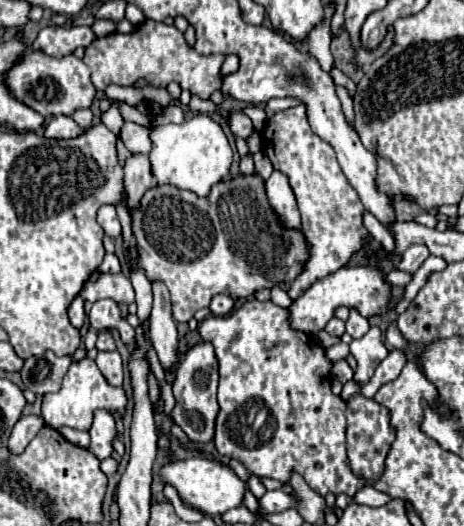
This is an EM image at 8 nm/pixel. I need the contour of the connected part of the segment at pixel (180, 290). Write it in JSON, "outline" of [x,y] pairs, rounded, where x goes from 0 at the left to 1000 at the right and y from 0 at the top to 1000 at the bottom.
{"outline":[[[513,331],[509,338],[474,342],[470,350],[461,350],[457,365],[440,376],[427,376],[418,365],[388,361],[371,350],[332,354],[315,361],[297,399],[280,403],[280,414],[284,414],[284,441],[293,452],[297,502],[323,536],[341,532],[362,544],[371,597],[379,612],[414,608],[418,593],[448,582],[466,559],[483,559],[513,570],[513,567],[547,563],[560,548],[582,551],[586,544],[625,544],[638,532],[638,525],[651,521],[655,502],[668,490],[668,464],[655,441],[621,433],[603,422],[599,407],[586,399],[573,376],[569,342],[556,331],[539,331],[539,335]]]}

